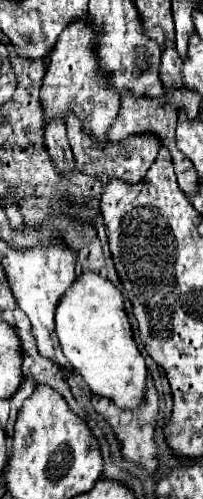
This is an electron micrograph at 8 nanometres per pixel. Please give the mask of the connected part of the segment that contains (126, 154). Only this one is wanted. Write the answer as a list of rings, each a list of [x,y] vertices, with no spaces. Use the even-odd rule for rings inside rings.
[[[69,116],[69,120],[65,122],[67,122],[67,138],[71,144],[77,168],[97,178],[101,174],[107,174],[109,178],[123,178],[135,184],[145,176],[145,172],[157,158],[157,150],[161,146],[153,134],[141,134],[141,136],[127,136],[125,140],[121,140],[121,144],[105,144],[105,148],[97,148],[97,144],[93,144],[93,136],[85,134],[85,130],[81,128],[81,120],[77,120],[77,116]]]

